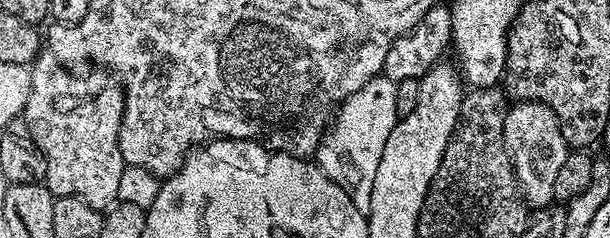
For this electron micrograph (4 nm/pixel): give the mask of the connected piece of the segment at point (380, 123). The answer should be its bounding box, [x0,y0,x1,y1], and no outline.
[318,74,398,214]

